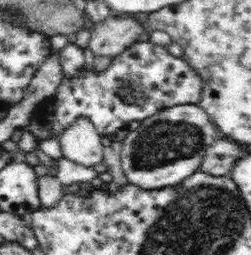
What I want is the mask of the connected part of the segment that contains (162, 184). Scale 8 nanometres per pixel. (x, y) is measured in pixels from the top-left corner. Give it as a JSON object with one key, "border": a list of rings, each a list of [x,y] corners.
{"border":[[[173,105],[159,109],[155,114],[141,119],[139,128],[128,132],[121,142],[121,166],[129,183],[137,184],[144,190],[163,189],[184,182],[201,170],[207,150],[217,141],[217,130],[210,116],[198,105]]]}

